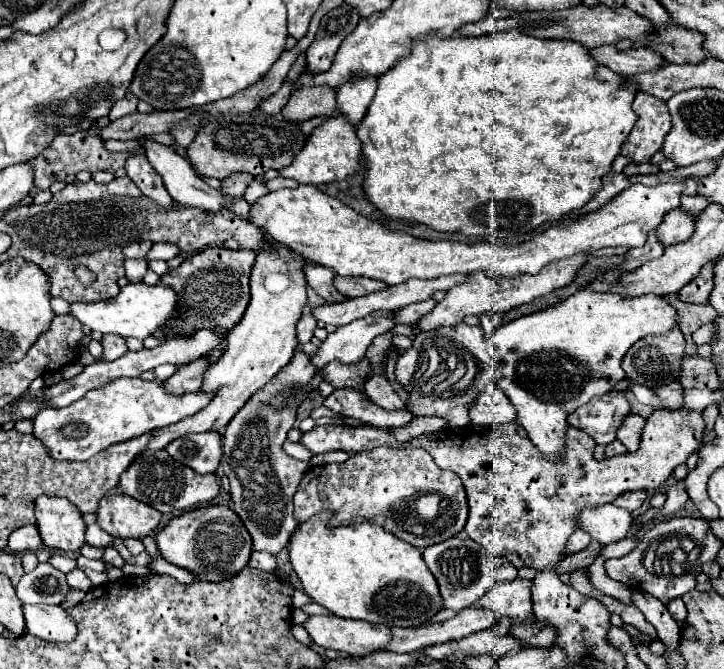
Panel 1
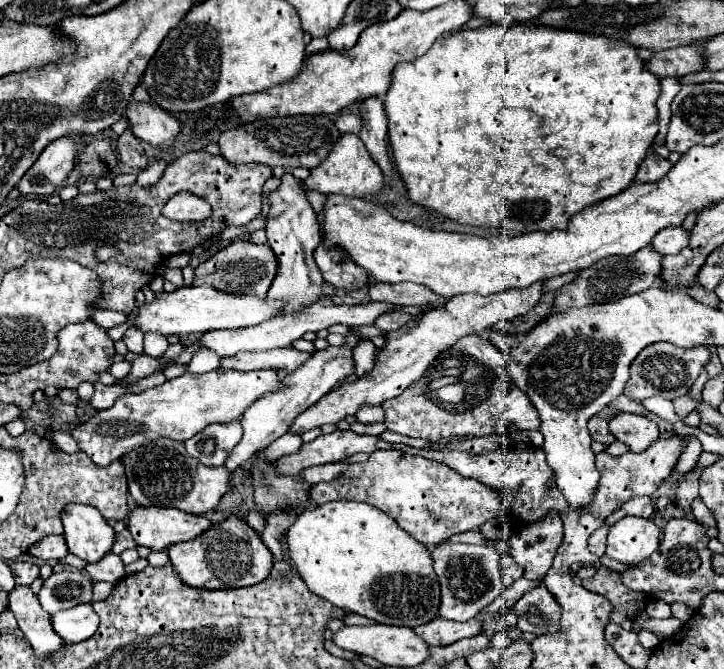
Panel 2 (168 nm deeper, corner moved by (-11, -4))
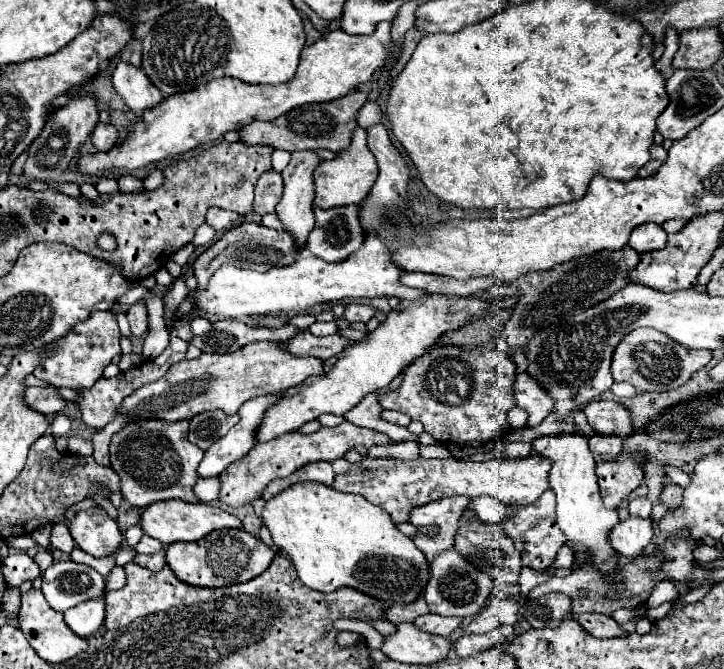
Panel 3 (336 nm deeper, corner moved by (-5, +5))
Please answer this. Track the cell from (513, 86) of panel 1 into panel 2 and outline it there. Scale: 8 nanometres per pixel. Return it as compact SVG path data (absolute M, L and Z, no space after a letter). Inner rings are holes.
M487 25L479 29L457 31L449 37L439 37L425 55L407 63L399 63L393 69L391 85L383 103L385 109L389 109L389 145L393 151L393 163L405 183L411 203L433 209L461 225L499 227L523 235L531 231L565 229L573 215L577 215L589 205L619 195L631 185L639 163L645 159L659 131L655 107L657 97L659 79L643 69L643 61L637 57L637 51L631 49L631 45L611 45L607 37L591 37L589 33L531 29L527 25Z

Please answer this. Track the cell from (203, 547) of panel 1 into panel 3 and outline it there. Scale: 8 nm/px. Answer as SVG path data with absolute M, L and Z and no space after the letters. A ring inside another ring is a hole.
M221 530L211 532L205 540L197 544L169 544L167 546L167 564L179 576L179 580L187 582L189 586L201 588L223 588L231 584L249 582L251 578L259 576L269 568L273 562L275 552L265 546L259 538L247 534L245 530Z

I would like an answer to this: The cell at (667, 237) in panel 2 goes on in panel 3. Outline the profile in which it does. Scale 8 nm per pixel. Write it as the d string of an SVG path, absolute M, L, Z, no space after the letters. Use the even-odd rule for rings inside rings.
M641 224L631 232L627 244L635 252L643 254L643 252L653 252L653 250L665 246L665 240L667 240L667 234L665 234L665 230L661 226L657 226L657 224Z

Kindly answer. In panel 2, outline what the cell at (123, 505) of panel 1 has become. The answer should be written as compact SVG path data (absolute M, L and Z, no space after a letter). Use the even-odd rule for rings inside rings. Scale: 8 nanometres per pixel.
M133 507L127 515L127 529L137 545L149 549L167 549L173 543L189 541L209 529L213 523L205 517L183 513L169 507Z

